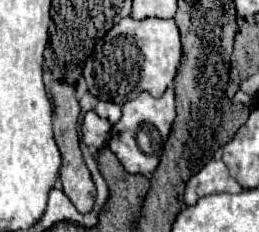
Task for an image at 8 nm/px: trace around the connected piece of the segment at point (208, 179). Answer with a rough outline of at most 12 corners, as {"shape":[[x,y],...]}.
{"shape":[[222,160],[186,182],[184,204],[216,192],[242,192]]}

